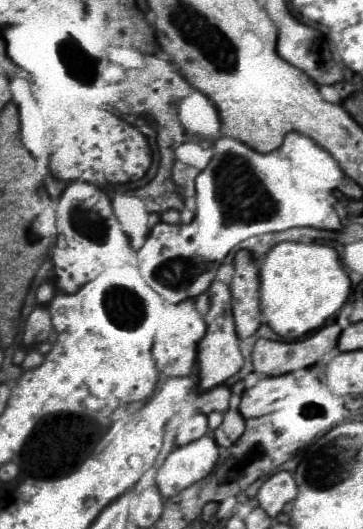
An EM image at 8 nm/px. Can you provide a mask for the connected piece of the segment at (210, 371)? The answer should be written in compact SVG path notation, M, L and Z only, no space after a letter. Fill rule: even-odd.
M215 281L209 289L211 297L211 309L207 317L207 335L199 343L199 387L197 391L207 391L213 389L221 383L225 383L229 377L233 377L241 367L243 367L243 355L239 349L239 337L235 331L233 315L229 311L229 301L231 301L231 291L227 283Z

